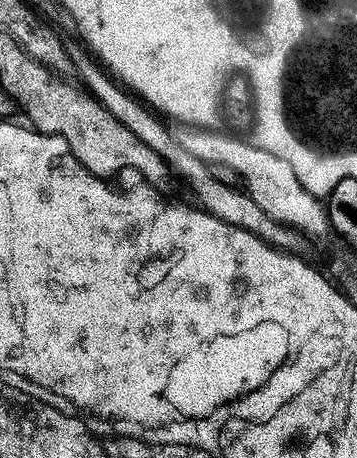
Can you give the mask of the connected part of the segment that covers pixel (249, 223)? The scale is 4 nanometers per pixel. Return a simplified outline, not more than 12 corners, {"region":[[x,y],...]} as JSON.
{"region":[[90,56],[86,90],[191,184],[196,202],[233,227],[291,251],[279,225],[242,188],[213,179],[206,161]]}

